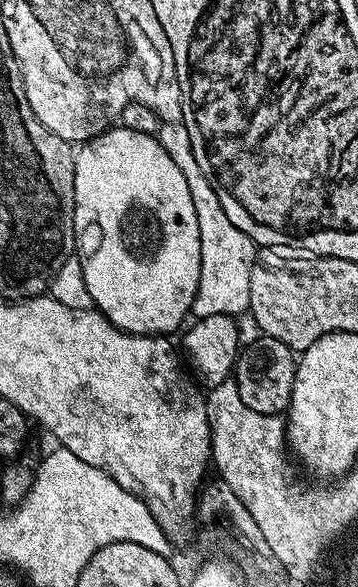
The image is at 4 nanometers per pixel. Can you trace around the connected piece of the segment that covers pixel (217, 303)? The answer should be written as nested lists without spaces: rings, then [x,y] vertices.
[[[181,121],[162,122],[156,137],[164,152],[176,160],[176,168],[184,172],[184,180],[188,180],[188,192],[192,192],[192,204],[196,208],[196,220],[200,224],[200,284],[194,297],[193,317],[200,319],[221,313],[245,315],[250,309],[250,273],[256,257],[256,243],[240,232],[232,220],[228,220],[228,212],[224,212],[220,196],[216,196],[212,184],[208,184],[208,176],[204,176],[204,172],[200,172],[200,164],[196,164],[192,140],[188,140],[188,128]]]

